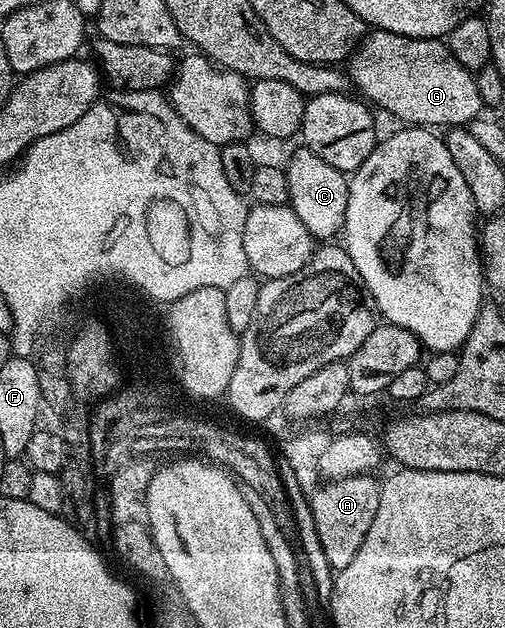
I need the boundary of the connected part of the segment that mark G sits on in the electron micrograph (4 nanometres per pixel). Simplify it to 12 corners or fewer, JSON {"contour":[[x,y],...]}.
{"contour":[[373,29],[356,92],[409,127],[482,116],[476,76],[436,37]]}

